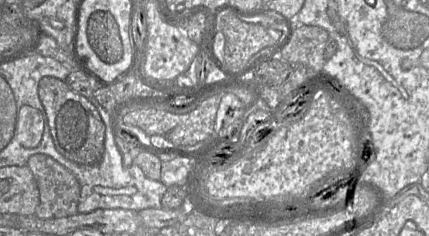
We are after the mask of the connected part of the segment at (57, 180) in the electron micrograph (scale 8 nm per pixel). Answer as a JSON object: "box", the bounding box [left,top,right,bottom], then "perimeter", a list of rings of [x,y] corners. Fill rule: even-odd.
{"box":[27,154,80,219],"perimeter":[[[34,154],[27,161],[39,190],[35,215],[41,219],[56,219],[78,213],[80,184],[75,176],[51,157]]]}

